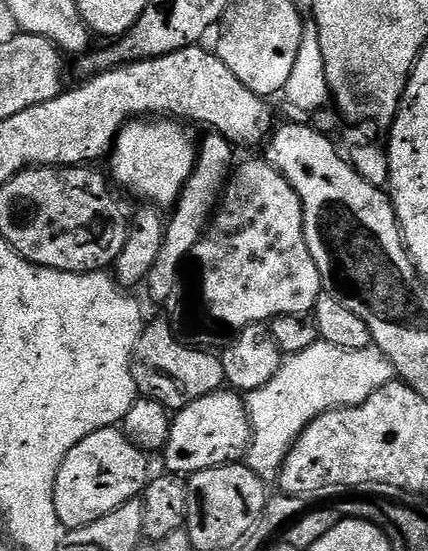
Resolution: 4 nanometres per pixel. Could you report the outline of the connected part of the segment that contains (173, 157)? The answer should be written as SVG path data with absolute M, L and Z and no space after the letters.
M138 125L135 129L130 128L123 127L118 131L108 157L109 176L114 176L130 193L151 197L155 206L173 206L194 170L195 142L190 142L189 135L174 125Z

